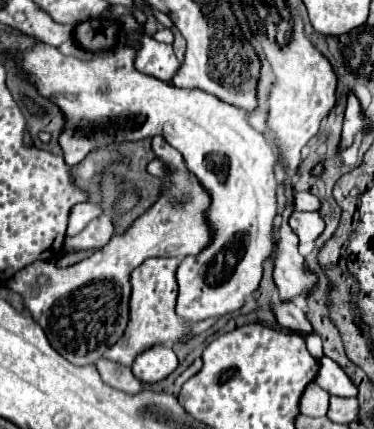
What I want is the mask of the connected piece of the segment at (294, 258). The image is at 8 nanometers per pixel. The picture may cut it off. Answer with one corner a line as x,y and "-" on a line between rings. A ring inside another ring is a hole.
278,237
274,243
274,283
280,291
280,299
292,299
294,295
304,295
312,285
316,277
304,269
304,257
298,253
298,239
296,237

